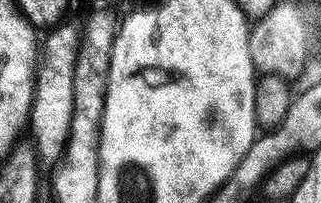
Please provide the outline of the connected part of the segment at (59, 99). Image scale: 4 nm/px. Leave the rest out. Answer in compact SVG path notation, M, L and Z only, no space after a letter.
M56 26L42 40L42 61L36 75L36 97L32 100L30 117L30 133L36 143L36 156L44 164L59 164L64 148L68 145L70 122L74 114L74 66L76 65L76 49L78 32L65 26Z

